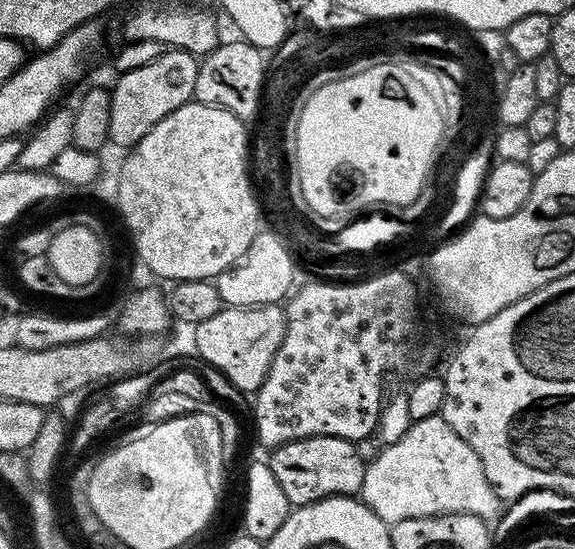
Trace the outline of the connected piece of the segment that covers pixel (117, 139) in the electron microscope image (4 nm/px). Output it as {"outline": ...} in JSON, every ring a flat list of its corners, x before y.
{"outline":[[169,48,154,63,126,71,115,78,116,86,111,86,109,142,121,145,124,151,131,150,166,115,178,111,178,107,188,104,196,96,194,83,198,79,198,61,191,53,182,49]]}

